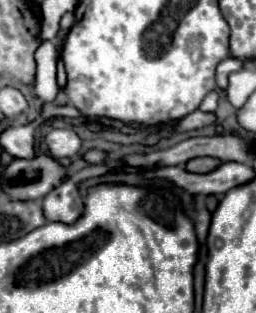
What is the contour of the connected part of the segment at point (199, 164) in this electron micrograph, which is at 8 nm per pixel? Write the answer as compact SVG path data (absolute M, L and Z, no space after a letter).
M193 158L185 164L185 170L187 172L193 172L193 174L207 174L211 170L215 170L221 162L215 160L215 158Z

